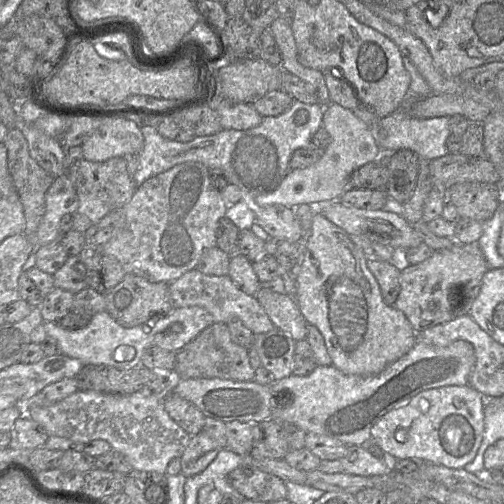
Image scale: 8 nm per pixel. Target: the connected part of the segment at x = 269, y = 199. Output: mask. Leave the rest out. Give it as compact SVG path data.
M329 103L323 110L322 127L329 134L330 143L318 161L306 168L290 170L275 190L255 198L258 206L283 205L294 209L300 204L319 205L339 200L348 188L351 174L379 157L380 148L374 135L351 110Z

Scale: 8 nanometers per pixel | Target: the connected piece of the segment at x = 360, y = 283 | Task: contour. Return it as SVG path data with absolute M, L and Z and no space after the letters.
M315 213L313 215L309 237L306 242L305 251L297 274L297 292L294 299L306 322L309 325L315 326L323 336L327 351L332 359L332 365L347 374L378 374L389 364L405 355L416 343L416 332L404 313L394 305L391 306L384 302L379 285L375 277L367 268L367 261L368 260L357 245L357 242L354 242L342 229L329 222L328 219L320 213Z

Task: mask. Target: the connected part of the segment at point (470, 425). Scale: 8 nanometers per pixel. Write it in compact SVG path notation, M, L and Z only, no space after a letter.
M469 384L424 390L407 404L384 414L371 428L371 439L386 452L388 460L414 459L421 463L464 468L471 463L481 445L484 430L484 396Z

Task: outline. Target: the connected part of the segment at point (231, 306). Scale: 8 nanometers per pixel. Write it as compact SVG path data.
M192 269L184 273L178 279L170 282L168 289L173 308L189 306L203 308L212 315L213 321L217 323L226 324L231 319L238 318L255 335L269 332L275 328L256 297L244 293L228 275L206 275L197 269Z

